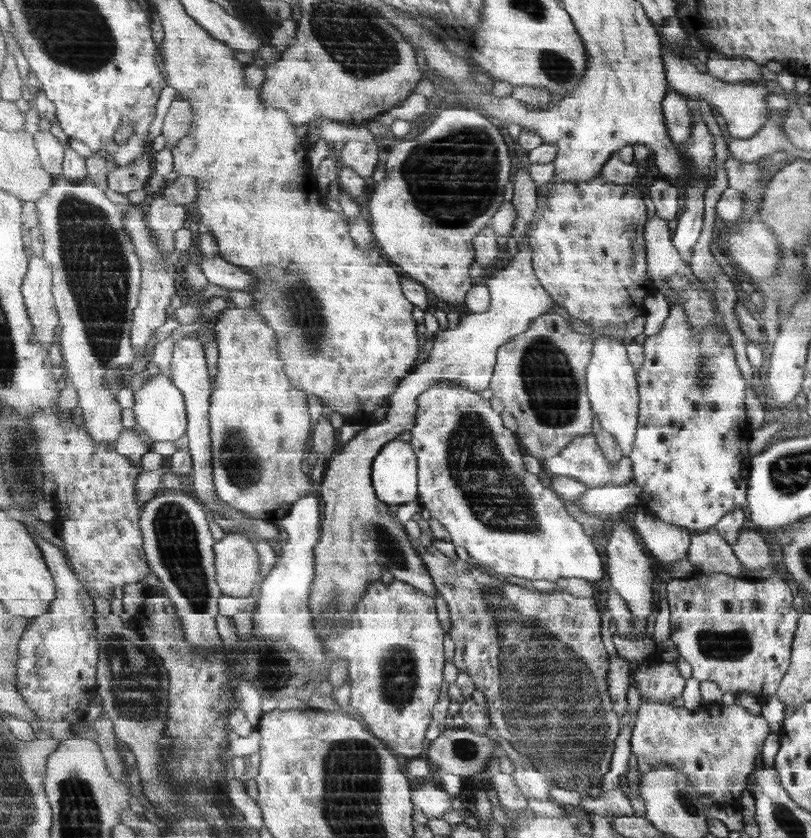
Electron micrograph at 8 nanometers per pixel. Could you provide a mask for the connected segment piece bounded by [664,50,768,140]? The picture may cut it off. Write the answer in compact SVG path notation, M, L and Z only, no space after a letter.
M664 51L664 63L667 68L668 86L676 92L703 100L708 105L716 108L724 118L727 132L733 140L751 138L768 118L768 111L765 110L765 97L768 95L762 83L735 83L729 84L719 82L717 78L702 74L697 71L697 66L693 65L689 59L682 54L674 54L672 51Z

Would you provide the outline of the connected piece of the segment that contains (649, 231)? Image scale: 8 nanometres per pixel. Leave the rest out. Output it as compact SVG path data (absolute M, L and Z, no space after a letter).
M659 216L648 220L645 238L648 250L648 277L653 280L655 288L659 289L665 280L675 277L676 274L695 277L693 269L684 261L673 237L671 238L667 220Z

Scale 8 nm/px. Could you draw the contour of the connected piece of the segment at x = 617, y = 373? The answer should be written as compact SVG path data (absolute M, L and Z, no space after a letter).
M605 334L596 335L592 353L593 356L587 367L586 377L588 395L590 396L593 410L596 412L603 430L607 430L609 434L613 434L613 438L617 440L623 456L629 457L635 446L637 432L640 426L640 390L636 375L637 370L629 358L628 345L621 342L617 337Z

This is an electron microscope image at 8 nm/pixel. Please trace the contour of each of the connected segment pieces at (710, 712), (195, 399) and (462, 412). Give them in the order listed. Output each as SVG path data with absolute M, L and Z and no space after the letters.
M641 700L636 725L632 730L632 753L637 757L639 772L653 770L657 764L669 765L688 774L698 793L713 799L713 804L726 804L738 809L741 799L747 797L749 790L748 776L757 770L757 758L761 758L762 740L769 734L762 714L749 714L745 706L736 701L731 706L722 703L703 703L697 711L689 711L685 706L675 708L669 703L653 703Z
M188 334L185 338L176 341L169 375L172 377L173 382L183 391L186 400L188 414L188 430L186 434L190 439L188 449L191 452L194 465L192 478L195 498L210 511L211 515L224 516L219 505L220 497L214 484L212 462L212 431L210 424L212 376L208 367L206 348L196 334Z
M436 382L418 398L418 403L420 410L410 444L418 457L419 502L447 526L456 546L467 548L480 566L491 566L495 570L486 569L505 576L547 580L551 584L562 581L559 578L582 578L590 583L603 580L607 565L585 526L573 518L559 495L547 488L546 479L525 468L525 448L516 432L503 426L501 414L491 408L489 399L454 382Z

